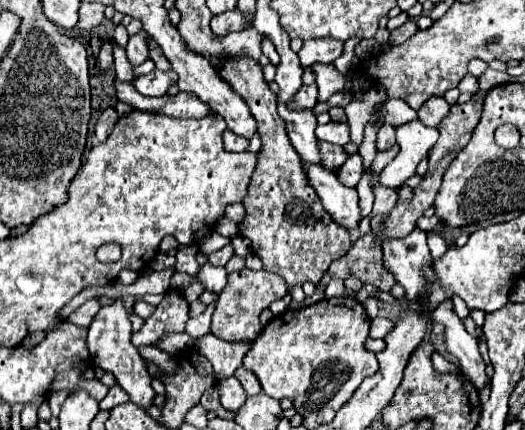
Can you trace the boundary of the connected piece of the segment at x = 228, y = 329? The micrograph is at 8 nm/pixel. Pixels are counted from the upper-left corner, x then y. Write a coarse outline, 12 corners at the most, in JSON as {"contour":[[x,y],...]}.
{"contour":[[267,271],[227,275],[211,333],[255,339],[287,285]]}

